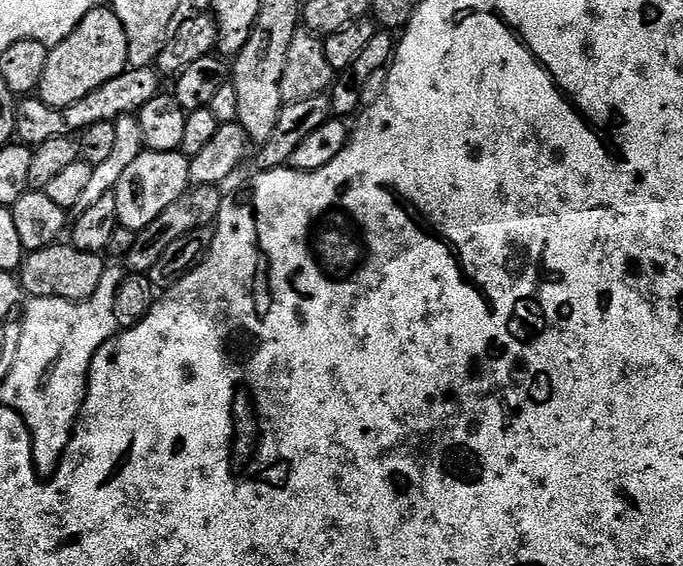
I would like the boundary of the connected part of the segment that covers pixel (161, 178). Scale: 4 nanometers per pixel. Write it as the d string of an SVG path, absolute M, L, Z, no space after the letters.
M144 151L134 162L130 162L126 174L116 187L116 201L118 202L118 218L120 227L129 228L132 232L141 232L170 202L178 202L184 192L190 188L190 160L183 152L150 152Z

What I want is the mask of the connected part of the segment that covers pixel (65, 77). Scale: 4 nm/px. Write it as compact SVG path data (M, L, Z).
M108 6L95 8L66 39L49 47L38 98L51 108L71 108L128 67L128 39L118 14Z

